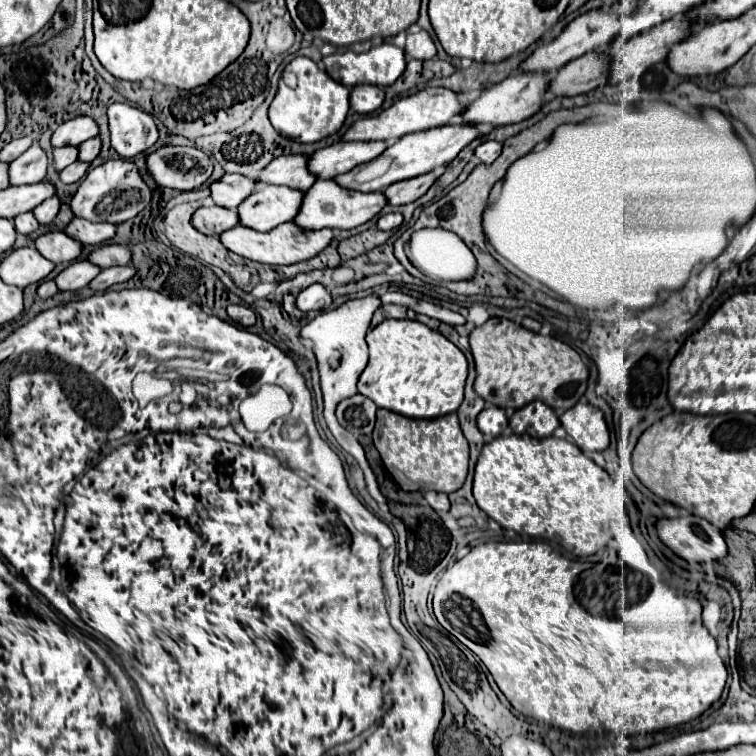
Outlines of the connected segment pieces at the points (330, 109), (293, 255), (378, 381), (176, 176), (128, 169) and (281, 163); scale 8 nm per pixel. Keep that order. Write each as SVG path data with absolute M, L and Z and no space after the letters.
M295 57L285 71L297 77L297 85L289 87L283 83L283 79L279 81L279 91L269 107L269 121L275 131L299 143L315 143L337 133L343 127L349 111L349 89L333 81L327 71L321 71L307 57Z
M289 221L289 223L283 223L275 229L271 229L269 233L259 233L259 231L251 231L251 227L237 225L233 229L227 229L219 239L227 249L235 251L237 255L241 255L245 259L267 263L267 265L293 265L293 263L301 263L301 261L307 261L307 259L319 255L331 243L333 229L301 231L301 227L297 223Z
M385 319L367 333L369 363L357 389L377 407L413 419L435 419L459 409L467 379L467 357L439 331L411 319Z
M161 147L147 157L147 169L163 187L191 191L209 181L213 161L197 147Z
M113 159L87 171L85 179L81 179L77 193L73 195L71 207L75 217L85 217L91 221L123 223L141 213L151 203L151 197L153 189L149 189L137 165L127 159Z
M299 153L281 155L281 157L273 159L257 175L257 181L271 183L271 185L287 185L293 189L307 191L317 181L315 175L311 175L311 171L307 171L307 157L309 155L299 155Z

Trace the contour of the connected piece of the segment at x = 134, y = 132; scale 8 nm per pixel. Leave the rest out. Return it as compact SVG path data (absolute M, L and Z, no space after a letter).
M113 103L107 115L111 145L121 157L135 157L157 143L159 131L149 113L127 103Z

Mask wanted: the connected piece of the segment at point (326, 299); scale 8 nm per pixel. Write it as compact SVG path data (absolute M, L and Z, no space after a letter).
M315 283L309 285L303 293L299 293L297 297L297 307L301 311L321 311L321 309L329 309L331 305L331 293L325 285Z

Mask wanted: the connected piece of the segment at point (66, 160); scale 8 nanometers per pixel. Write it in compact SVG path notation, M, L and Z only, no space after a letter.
M59 147L59 149L53 151L53 163L59 171L65 169L67 165L71 165L73 161L77 161L77 157L79 157L77 147Z

